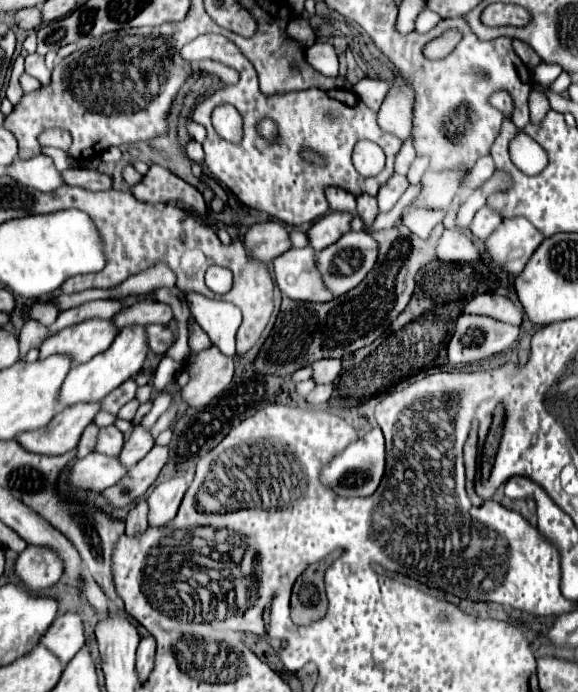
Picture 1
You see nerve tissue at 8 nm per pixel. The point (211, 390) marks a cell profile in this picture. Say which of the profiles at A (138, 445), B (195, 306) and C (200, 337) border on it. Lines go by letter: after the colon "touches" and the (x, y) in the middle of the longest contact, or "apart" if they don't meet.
A: apart
B: touches (222, 353)
C: touches (205, 349)

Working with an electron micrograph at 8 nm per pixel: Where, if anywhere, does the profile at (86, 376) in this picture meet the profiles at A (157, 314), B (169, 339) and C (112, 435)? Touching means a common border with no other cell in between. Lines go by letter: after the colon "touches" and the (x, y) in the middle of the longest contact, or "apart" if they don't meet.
A: touches (133, 323)
B: touches (147, 337)
C: apart

